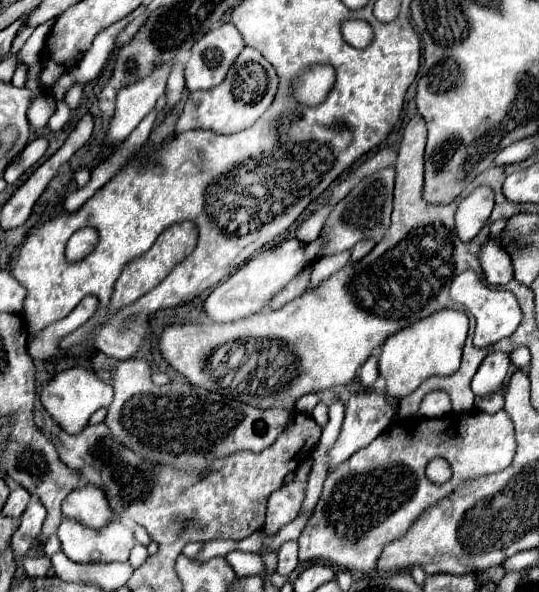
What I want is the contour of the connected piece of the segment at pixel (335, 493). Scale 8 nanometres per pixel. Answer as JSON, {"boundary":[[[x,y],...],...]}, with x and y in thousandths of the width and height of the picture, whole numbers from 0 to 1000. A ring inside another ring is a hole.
{"boundary":[[[865,694],[865,698],[839,698],[831,704],[816,708],[753,708],[735,711],[724,718],[727,725],[712,728],[712,735],[701,735],[694,748],[683,755],[660,762],[649,775],[620,789],[620,796],[609,799],[601,813],[601,826],[594,836],[594,846],[586,850],[579,870],[571,873],[557,907],[557,948],[579,948],[579,944],[605,944],[616,948],[646,965],[683,968],[698,958],[698,948],[709,934],[709,924],[753,900],[753,894],[768,883],[768,877],[790,863],[801,850],[827,840],[842,819],[850,819],[861,809],[872,806],[894,806],[905,799],[924,799],[939,792],[954,772],[954,731],[950,731],[950,711],[942,708],[939,694],[924,698],[898,698],[898,694]],[[820,772],[839,789],[839,809],[831,816],[809,819],[790,806],[790,785],[805,775]]]}

